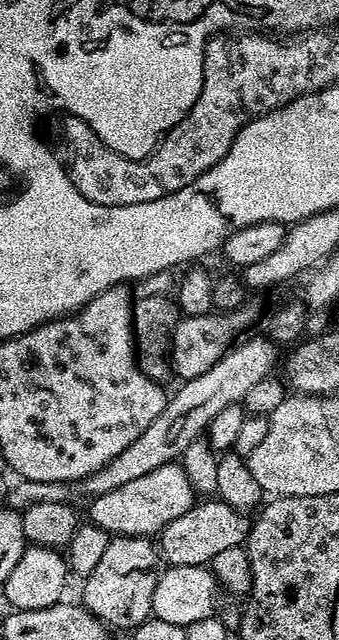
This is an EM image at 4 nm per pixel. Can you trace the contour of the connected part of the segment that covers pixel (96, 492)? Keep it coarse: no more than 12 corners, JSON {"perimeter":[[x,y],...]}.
{"perimeter":[[269,335],[181,381],[156,422],[80,488],[103,496],[175,463],[216,414],[267,379]]}

